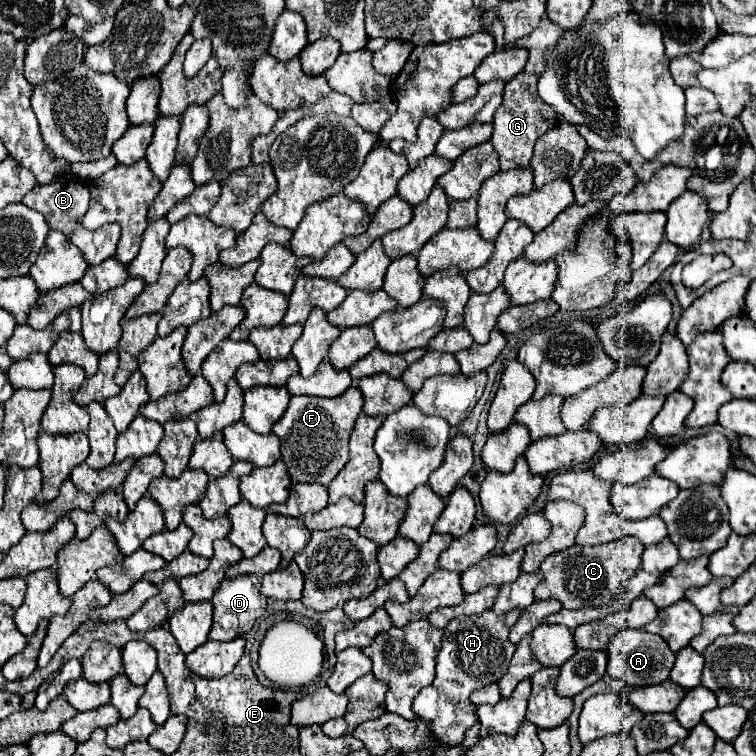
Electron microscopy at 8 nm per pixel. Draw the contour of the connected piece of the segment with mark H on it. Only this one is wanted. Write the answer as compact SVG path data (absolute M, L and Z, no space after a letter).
M487 609L479 615L455 617L443 629L435 681L429 687L423 687L413 701L413 711L437 725L437 739L443 745L459 745L471 725L478 722L477 706L470 701L471 691L495 683L505 675L515 653L515 645L509 641L509 631L519 615L521 609L511 609L505 615L495 615L493 609Z

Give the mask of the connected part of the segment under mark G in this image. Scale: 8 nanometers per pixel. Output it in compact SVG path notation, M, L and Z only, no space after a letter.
M519 73L511 83L505 85L505 99L503 105L495 111L495 121L493 121L493 135L491 143L499 155L499 165L501 171L509 171L515 167L529 167L529 161L533 157L533 145L551 127L557 125L557 113L553 107L541 101L537 95L537 75L527 75Z

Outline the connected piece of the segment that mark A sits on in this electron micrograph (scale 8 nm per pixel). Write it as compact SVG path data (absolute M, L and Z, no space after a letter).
M623 629L611 645L607 647L609 653L609 663L607 663L607 675L613 679L621 679L631 687L643 687L641 683L655 685L663 683L669 679L669 673L675 663L675 653L667 647L667 643L659 637L651 637L649 641L639 641L639 631L637 629Z

